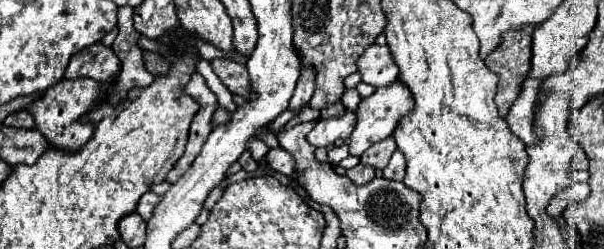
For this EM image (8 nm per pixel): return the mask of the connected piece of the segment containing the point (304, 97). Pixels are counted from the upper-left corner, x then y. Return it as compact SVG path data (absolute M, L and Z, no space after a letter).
M301 68L301 82L297 82L297 90L289 102L289 110L301 110L309 104L313 96L313 70L303 70Z

